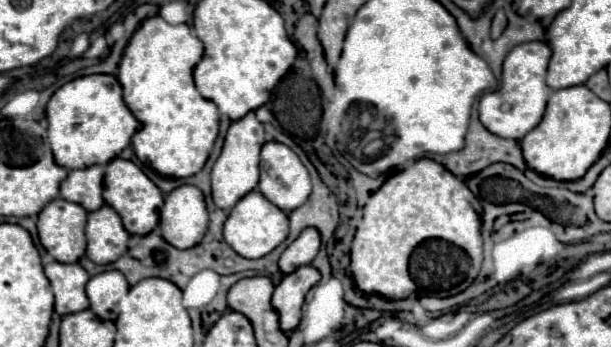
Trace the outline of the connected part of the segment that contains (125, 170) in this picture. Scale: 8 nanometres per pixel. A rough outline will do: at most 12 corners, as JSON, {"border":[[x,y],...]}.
{"border":[[127,159],[105,167],[103,199],[131,235],[159,223],[161,189]]}

